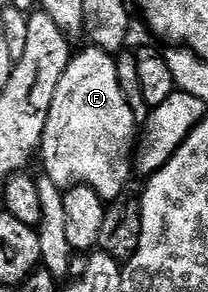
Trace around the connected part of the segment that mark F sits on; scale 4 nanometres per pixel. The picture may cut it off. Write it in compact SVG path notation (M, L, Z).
M87 45L86 50L82 50L71 57L68 68L64 72L64 76L60 76L60 84L56 88L56 96L52 96L52 108L48 112L48 124L44 128L44 136L40 147L40 159L42 158L42 166L45 177L52 180L53 184L61 188L69 188L72 186L87 186L97 192L104 200L109 200L120 196L131 185L132 167L134 164L135 145L136 145L136 123L132 116L132 108L128 108L128 100L124 100L124 92L120 92L120 80L116 76L116 58L115 55L98 50L94 46Z

